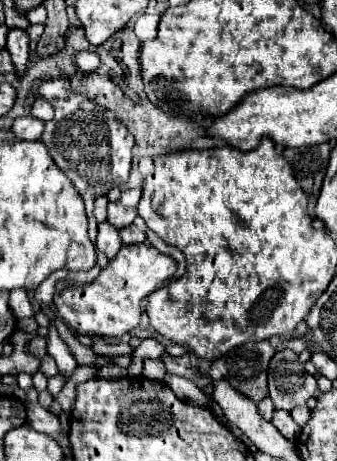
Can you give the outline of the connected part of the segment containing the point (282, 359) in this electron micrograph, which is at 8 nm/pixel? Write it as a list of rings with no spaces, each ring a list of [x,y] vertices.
[[[280,350],[270,360],[268,370],[268,392],[276,408],[292,410],[294,406],[306,404],[316,396],[316,378],[306,372],[298,354],[292,350]]]

